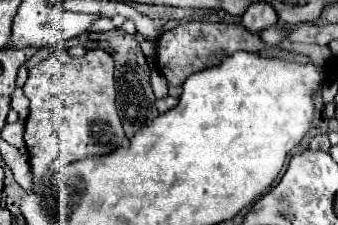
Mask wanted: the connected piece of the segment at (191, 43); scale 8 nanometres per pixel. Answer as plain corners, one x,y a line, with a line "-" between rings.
190,21
190,23
180,23
178,27
166,31
158,39
158,55
156,55
156,67
158,71
168,79
170,95
180,97
182,93
182,83
186,81
188,75
194,71
202,71
214,63
220,63
224,55
232,55
236,51
262,51
264,43
260,41
258,35
252,35
240,25
218,25
218,23
200,23
200,21

